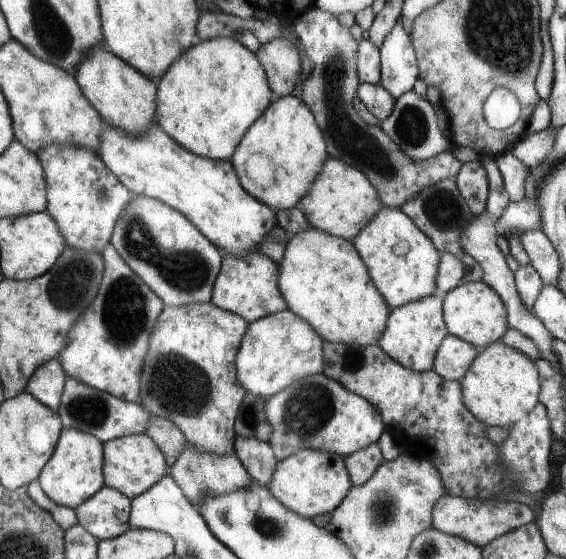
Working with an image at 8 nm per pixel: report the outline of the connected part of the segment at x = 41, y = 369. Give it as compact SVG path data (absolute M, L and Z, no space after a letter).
M52 358L36 368L36 372L27 381L25 391L57 413L66 377L60 361Z

